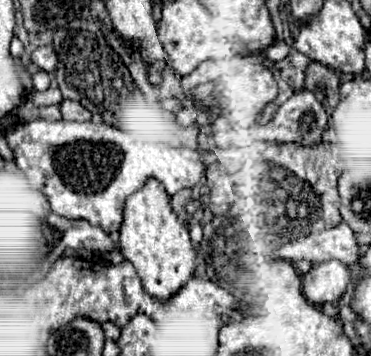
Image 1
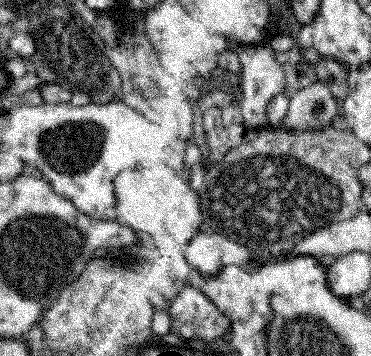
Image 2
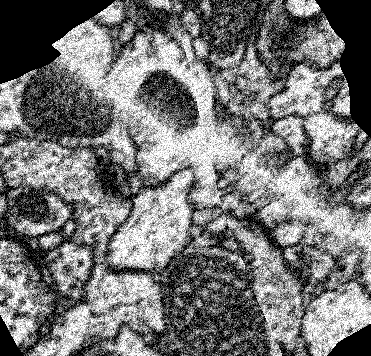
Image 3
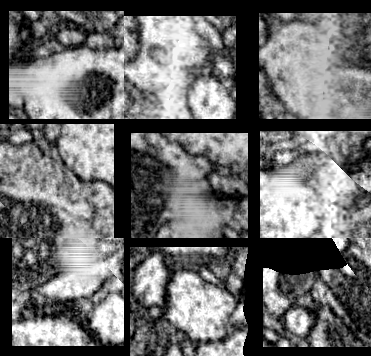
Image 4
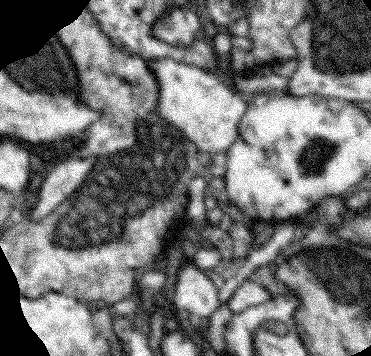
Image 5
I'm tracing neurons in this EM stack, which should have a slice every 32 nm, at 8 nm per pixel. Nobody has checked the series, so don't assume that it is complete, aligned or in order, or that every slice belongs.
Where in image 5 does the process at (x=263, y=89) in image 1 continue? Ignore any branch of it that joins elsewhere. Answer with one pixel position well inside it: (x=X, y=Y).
(x=193, y=290)

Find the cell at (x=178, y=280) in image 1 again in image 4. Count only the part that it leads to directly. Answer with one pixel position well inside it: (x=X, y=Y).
(x=296, y=57)

